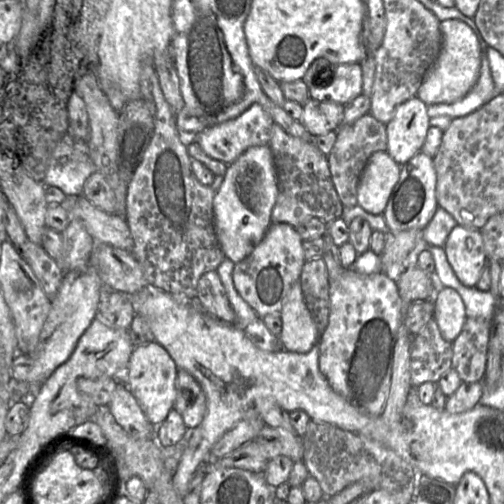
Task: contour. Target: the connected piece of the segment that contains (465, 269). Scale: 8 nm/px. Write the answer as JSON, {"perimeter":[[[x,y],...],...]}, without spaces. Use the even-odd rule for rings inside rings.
{"perimeter":[[[457,225],[448,236],[444,250],[459,281],[466,287],[476,287],[488,263],[480,229]]]}

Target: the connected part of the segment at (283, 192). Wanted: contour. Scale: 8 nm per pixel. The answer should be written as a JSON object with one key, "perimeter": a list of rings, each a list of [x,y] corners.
{"perimeter":[[[274,123],[269,143],[277,173],[278,195],[272,211],[272,223],[288,223],[298,227],[311,218],[329,225],[342,218],[344,206],[335,189],[328,158],[313,139],[302,139],[288,134]]]}

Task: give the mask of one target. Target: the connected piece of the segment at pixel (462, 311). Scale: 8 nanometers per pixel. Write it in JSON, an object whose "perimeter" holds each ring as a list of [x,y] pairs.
{"perimeter":[[[437,285],[434,295],[434,319],[446,341],[452,343],[461,333],[467,319],[466,307],[453,288]]]}

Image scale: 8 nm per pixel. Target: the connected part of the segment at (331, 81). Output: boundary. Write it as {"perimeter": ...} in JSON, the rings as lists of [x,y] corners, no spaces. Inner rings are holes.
{"perimeter":[[[360,63],[338,64],[333,65],[332,67],[333,69],[330,69],[331,72],[322,74],[323,79],[318,87],[316,85],[308,87],[310,98],[320,102],[335,102],[342,105],[347,105],[362,93],[362,67]]]}

